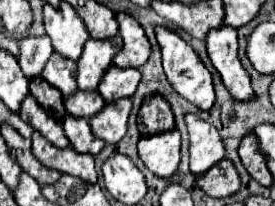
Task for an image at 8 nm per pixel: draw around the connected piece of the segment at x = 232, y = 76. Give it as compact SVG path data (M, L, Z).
M223 25L221 29L213 29L205 39L207 53L213 67L219 71L223 85L237 101L253 101L253 87L249 73L243 69L237 57L237 31Z

